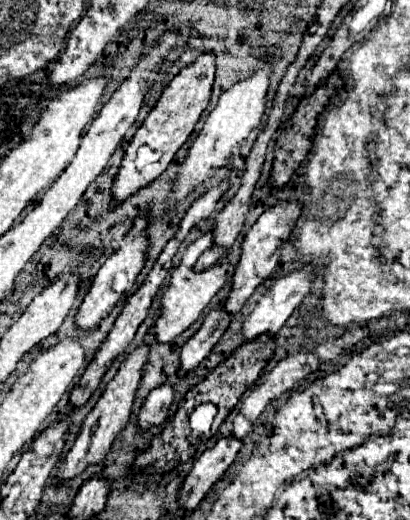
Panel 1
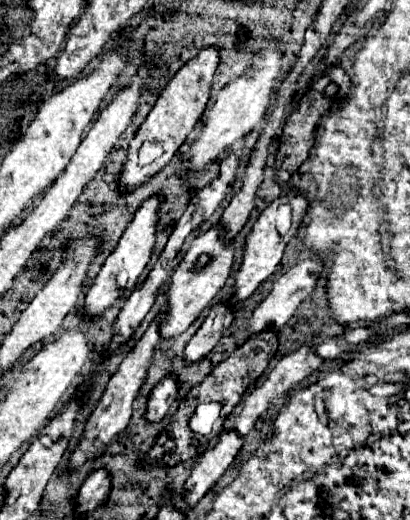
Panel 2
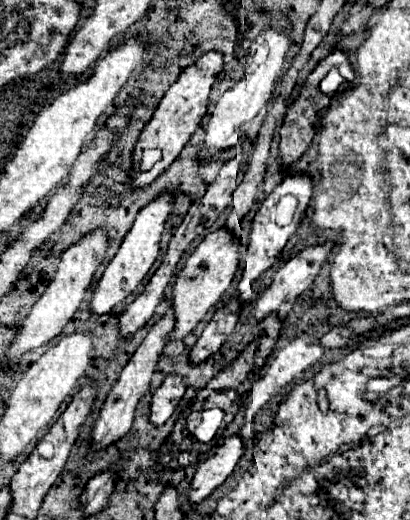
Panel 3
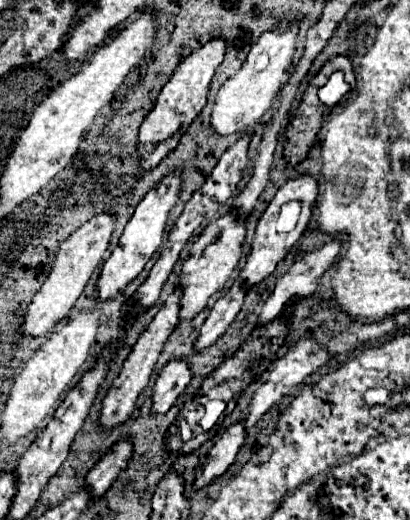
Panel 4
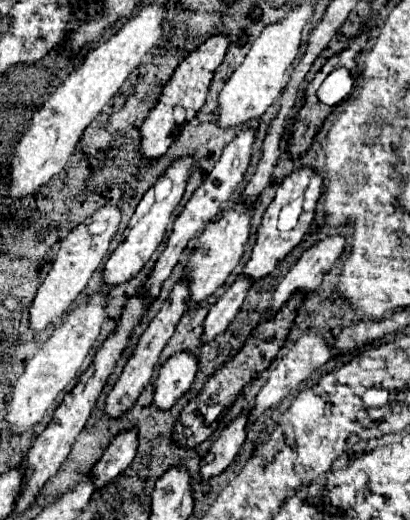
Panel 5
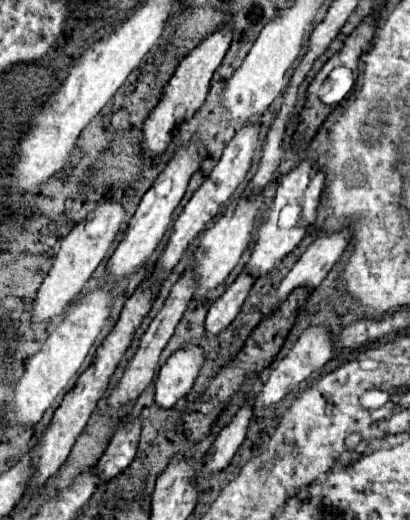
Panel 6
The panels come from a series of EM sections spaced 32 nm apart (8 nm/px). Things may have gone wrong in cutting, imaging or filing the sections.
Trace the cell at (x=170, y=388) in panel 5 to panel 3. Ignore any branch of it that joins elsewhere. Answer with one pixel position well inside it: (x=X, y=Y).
(x=172, y=389)

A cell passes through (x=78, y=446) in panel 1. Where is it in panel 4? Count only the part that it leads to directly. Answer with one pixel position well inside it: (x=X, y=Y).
(x=120, y=401)

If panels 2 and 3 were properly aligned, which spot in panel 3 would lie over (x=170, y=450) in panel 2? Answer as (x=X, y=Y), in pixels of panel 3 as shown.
(x=170, y=458)

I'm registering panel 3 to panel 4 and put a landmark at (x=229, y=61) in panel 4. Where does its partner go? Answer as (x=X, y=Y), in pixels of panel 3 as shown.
(x=229, y=69)

